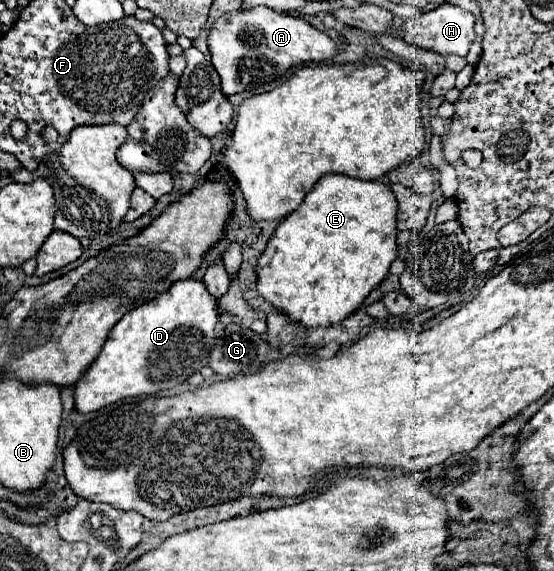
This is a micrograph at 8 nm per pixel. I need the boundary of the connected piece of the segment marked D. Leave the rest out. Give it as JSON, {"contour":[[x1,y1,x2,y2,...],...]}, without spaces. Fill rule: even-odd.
{"contour":[[194,278,174,282,164,294,126,312,110,330,98,358,74,384,76,410,80,414,96,412,118,400,158,394,186,382,208,364,216,322,216,300,204,282]]}

